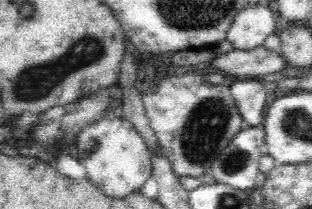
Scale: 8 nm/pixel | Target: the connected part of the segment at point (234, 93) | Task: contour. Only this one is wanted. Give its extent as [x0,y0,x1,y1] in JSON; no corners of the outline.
[229,79,268,126]

